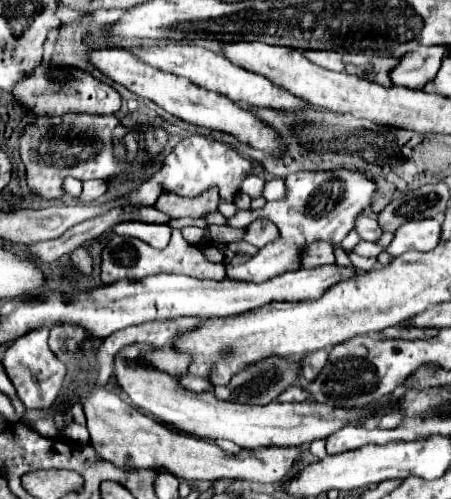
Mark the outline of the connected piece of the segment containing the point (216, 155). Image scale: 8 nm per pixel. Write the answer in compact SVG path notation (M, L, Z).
M194 135L194 137L188 137L182 143L178 143L174 147L174 151L164 157L160 169L152 177L148 177L132 195L124 197L122 203L152 207L156 203L158 195L162 193L162 189L174 191L176 195L182 195L182 197L196 197L200 193L208 191L210 187L218 187L220 197L226 201L232 201L232 197L238 191L238 185L248 175L248 169L250 169L250 161L246 161L234 149L222 145L216 139Z

